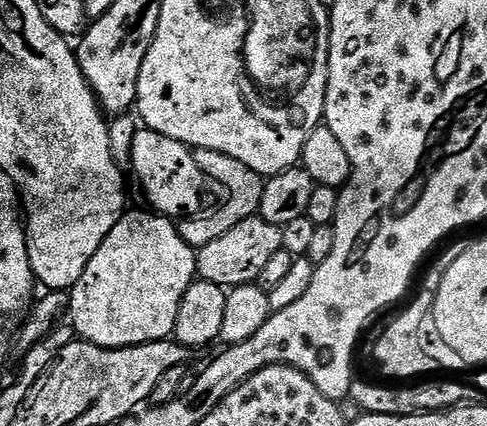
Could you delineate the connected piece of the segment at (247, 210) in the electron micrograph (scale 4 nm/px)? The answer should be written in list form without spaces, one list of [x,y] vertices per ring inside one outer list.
[[[196,149],[193,151],[193,156],[201,172],[205,174],[206,180],[213,182],[214,179],[225,190],[225,200],[214,215],[190,217],[177,223],[177,232],[181,234],[183,241],[187,241],[187,245],[191,245],[194,249],[200,249],[203,245],[216,241],[218,237],[223,237],[227,229],[235,229],[239,221],[252,219],[260,212],[265,179],[247,169],[243,161],[235,161],[235,157],[227,157],[227,153],[219,153],[215,149]]]

